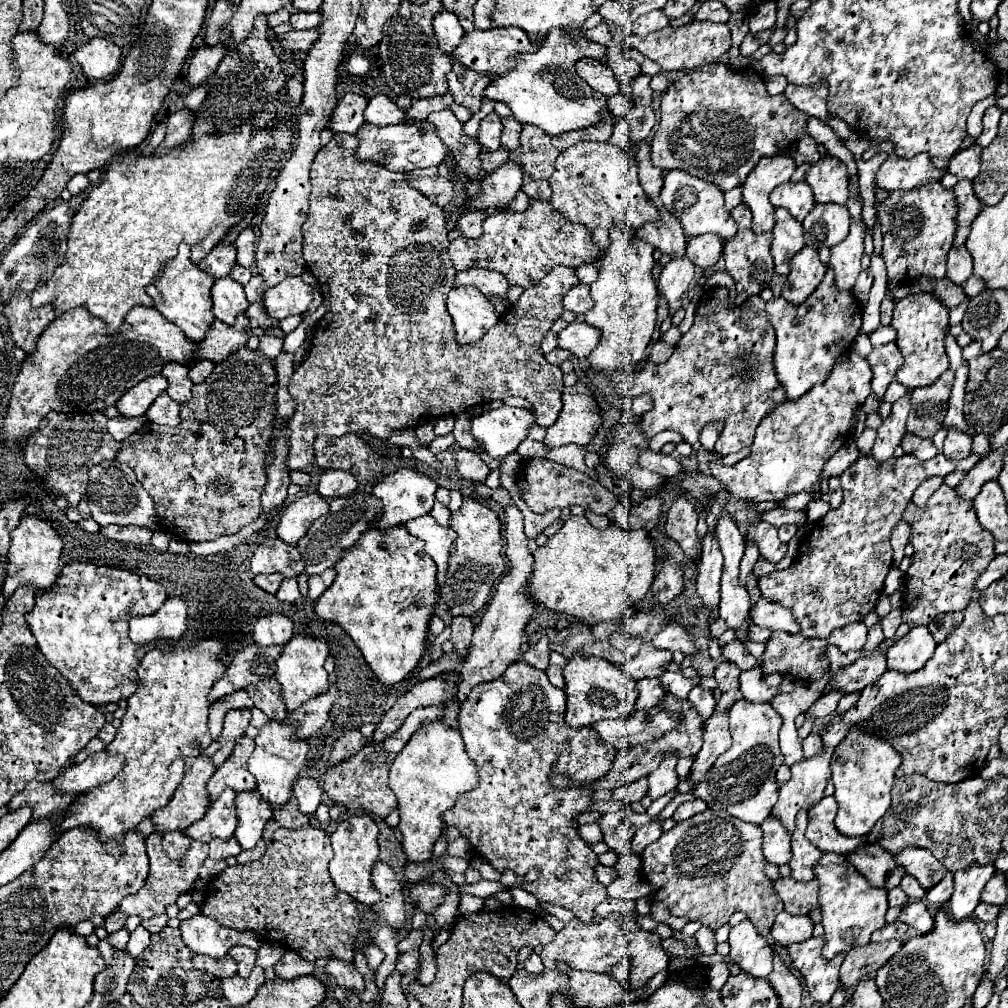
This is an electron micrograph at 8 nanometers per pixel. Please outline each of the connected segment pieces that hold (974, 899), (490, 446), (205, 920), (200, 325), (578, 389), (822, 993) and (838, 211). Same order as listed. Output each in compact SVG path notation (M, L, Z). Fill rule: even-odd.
M994 864L986 866L972 866L960 872L954 872L954 892L948 900L948 914L954 920L968 918L980 902L980 892L984 890L986 882L996 872Z
M502 406L476 416L471 421L470 432L488 456L504 458L518 448L532 424L534 414L530 410Z
M198 914L180 922L180 932L184 944L194 954L206 954L210 958L224 958L232 946L246 944L252 950L260 948L260 938L254 932L238 932L220 926L216 920Z
M181 243L178 247L178 256L168 260L160 278L148 286L150 296L154 298L154 308L172 324L176 324L192 342L204 340L208 334L208 328L216 320L212 316L212 300L210 300L210 288L214 284L214 278L210 278L206 272L202 272L198 266L190 262L191 251L188 244Z
M576 382L574 386L564 388L562 402L564 406L558 414L558 420L546 428L546 448L566 444L586 446L602 424L592 392L582 382Z
M810 938L804 942L796 942L788 946L788 954L792 958L792 966L804 976L808 994L822 1004L828 1004L834 990L840 984L838 970L844 960L844 954L834 956L832 960L826 960L822 956L822 938Z
M816 204L804 218L804 240L810 248L832 248L848 236L850 214L846 206L840 204Z

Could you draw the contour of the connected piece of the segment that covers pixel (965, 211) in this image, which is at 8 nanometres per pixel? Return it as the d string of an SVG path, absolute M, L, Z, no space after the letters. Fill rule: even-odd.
M960 180L954 188L952 188L954 196L956 196L956 204L958 204L958 228L956 228L956 236L954 236L954 244L952 246L962 246L970 234L970 224L972 220L978 216L982 204L976 198L974 190L972 190L972 180Z

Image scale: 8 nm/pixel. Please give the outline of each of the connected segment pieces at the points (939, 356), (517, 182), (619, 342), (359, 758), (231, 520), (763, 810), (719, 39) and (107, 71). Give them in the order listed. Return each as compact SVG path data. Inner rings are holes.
M910 294L902 298L892 316L892 328L898 332L896 344L904 356L904 364L898 370L898 382L910 390L930 386L944 370L948 370L948 358L944 352L944 336L948 332L948 308L932 294Z
M514 162L502 164L498 170L488 174L480 184L480 196L472 200L472 208L484 208L484 212L496 212L506 210L514 198L516 192L522 188L524 174L522 168Z
M614 226L610 230L610 248L602 258L598 280L590 286L594 308L584 314L586 322L602 332L596 350L588 356L588 362L594 370L604 372L606 376L622 370L636 370L654 332L658 292L652 278L652 254L654 248L634 236L634 232L626 226Z
M446 704L418 708L418 710L414 710L404 720L404 724L396 730L396 734L392 734L384 742L380 742L380 744L366 744L356 756L348 758L344 764L338 764L338 766L328 768L328 772L324 774L324 790L326 790L326 794L334 802L344 804L350 810L364 810L364 812L372 812L372 814L384 818L392 808L396 808L396 796L392 794L392 790L388 786L388 770L390 770L390 764L400 754L400 750L404 748L404 744L412 738L412 734L422 724L440 720L444 716L444 710L446 710Z
M242 348L218 362L212 376L192 388L192 400L180 406L182 422L176 428L146 422L122 442L116 460L126 462L134 470L138 482L154 498L158 524L174 538L184 542L214 540L222 534L236 534L260 516L260 492L266 484L264 452L272 432L276 390L274 362L262 352Z
M738 700L730 708L730 734L732 746L718 756L716 764L708 770L708 776L692 788L692 794L708 804L710 810L724 810L744 822L762 824L770 808L778 800L776 770L784 762L778 748L778 732L782 728L780 714L770 704L756 704L750 700Z
M692 20L684 26L666 26L660 32L652 32L646 38L638 38L638 36L628 36L626 38L632 46L636 46L636 50L642 50L642 54L654 62L658 62L662 66L664 72L670 70L682 70L682 72L690 72L694 68L700 68L704 64L716 62L722 54L728 52L730 48L730 30L726 24L714 24L714 22L698 22Z
M92 38L74 52L74 58L88 78L104 80L120 68L122 50L106 38Z

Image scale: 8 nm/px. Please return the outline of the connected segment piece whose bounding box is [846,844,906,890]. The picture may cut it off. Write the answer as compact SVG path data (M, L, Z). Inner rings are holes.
M868 844L868 850L866 846L862 846L858 852L852 852L846 858L856 866L862 876L866 876L872 886L880 886L884 890L898 886L906 874L904 868L896 864L894 856L876 844Z

